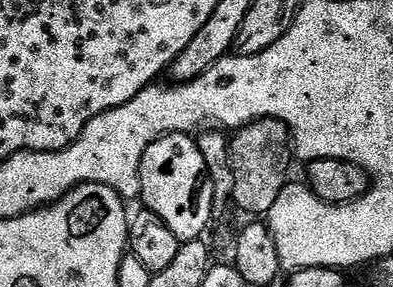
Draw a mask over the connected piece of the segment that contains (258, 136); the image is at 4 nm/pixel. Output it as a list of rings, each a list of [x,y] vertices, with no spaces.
[[[263,118],[238,128],[234,135],[228,144],[230,167],[234,175],[232,204],[251,214],[248,216],[266,216],[284,194],[287,161],[291,158],[290,131],[283,122],[275,118]]]

